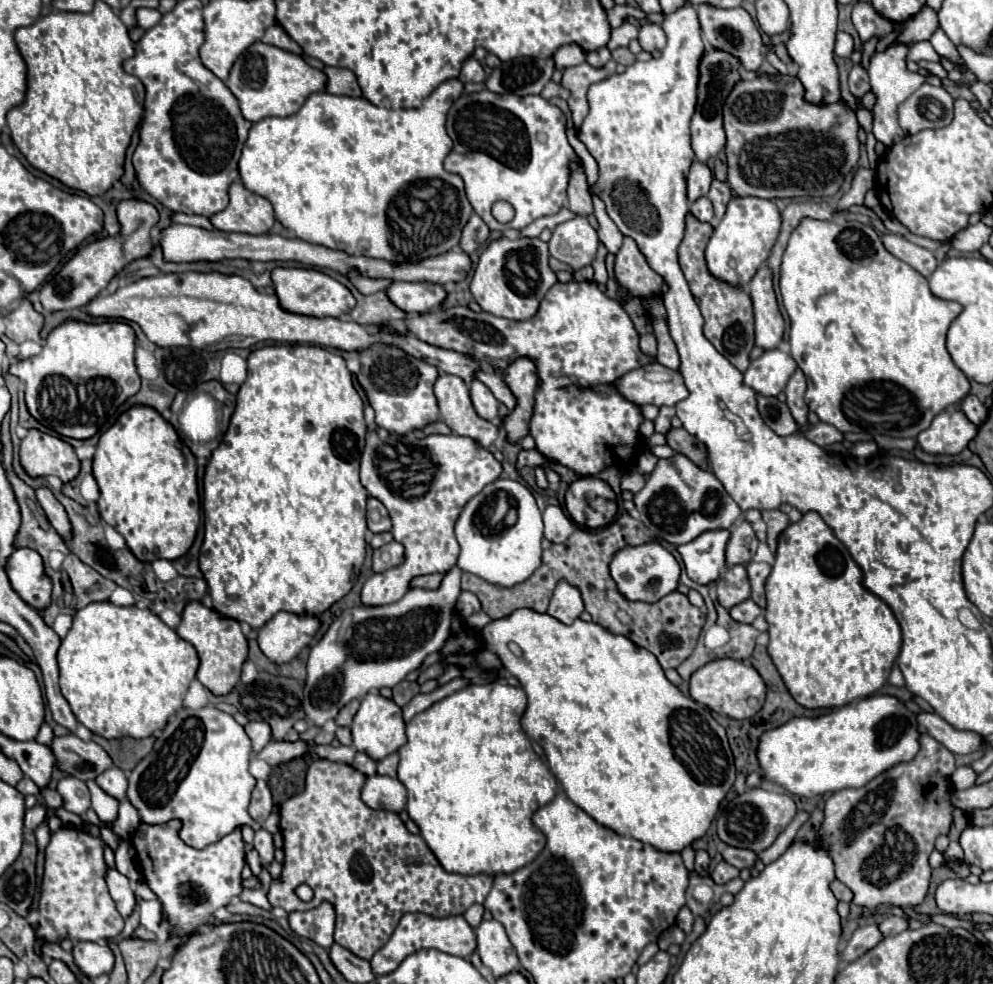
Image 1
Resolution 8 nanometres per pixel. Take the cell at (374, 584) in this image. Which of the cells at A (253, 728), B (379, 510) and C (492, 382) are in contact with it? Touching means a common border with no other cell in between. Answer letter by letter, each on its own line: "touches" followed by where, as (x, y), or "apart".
A: apart
B: touches (385, 508)
C: apart

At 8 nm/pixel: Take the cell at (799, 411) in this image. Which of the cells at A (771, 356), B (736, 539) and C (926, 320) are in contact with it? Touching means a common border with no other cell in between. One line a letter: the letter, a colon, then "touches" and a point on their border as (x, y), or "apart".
A: touches (789, 379)
B: apart
C: touches (806, 387)

